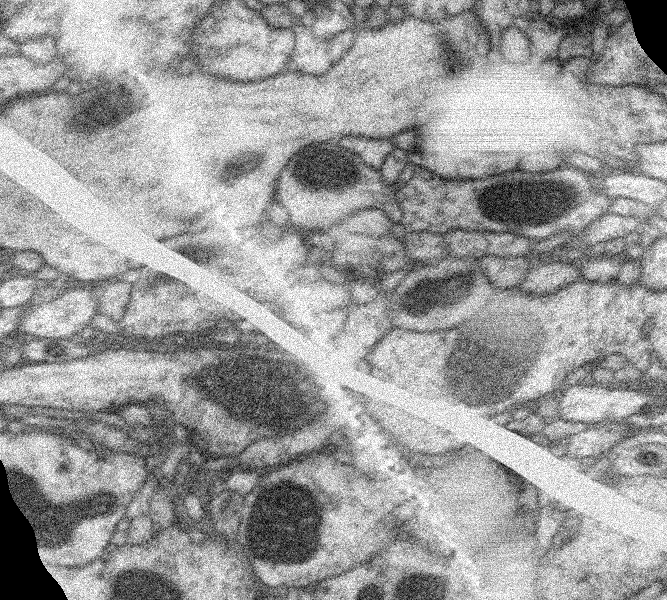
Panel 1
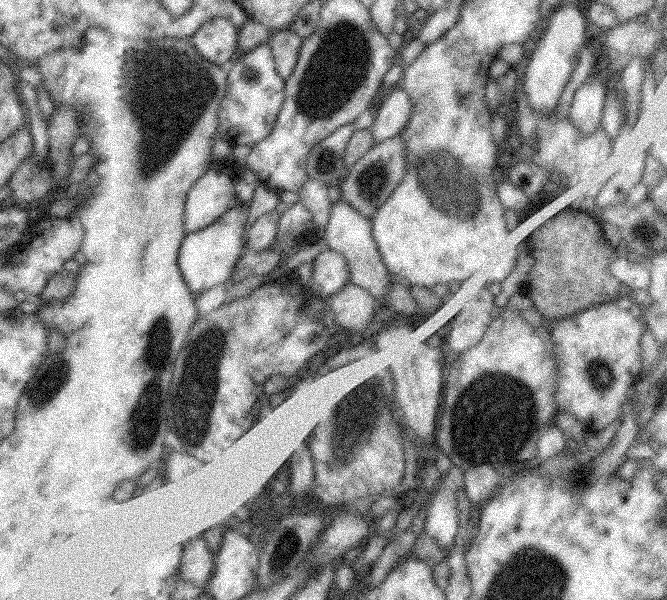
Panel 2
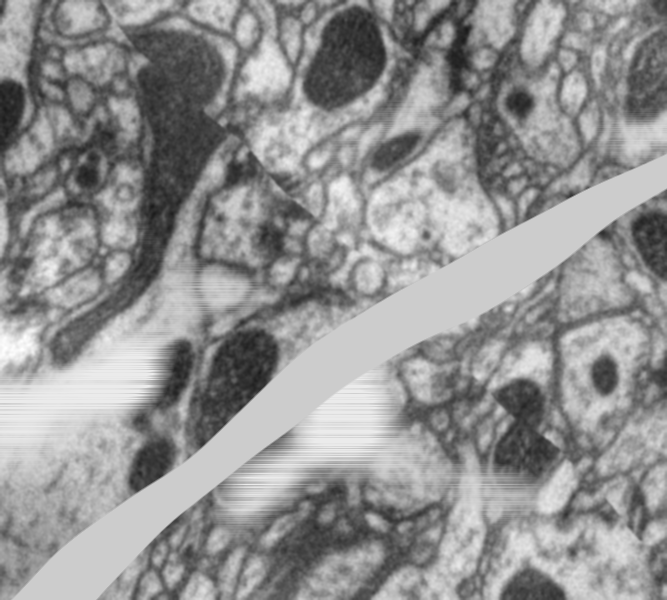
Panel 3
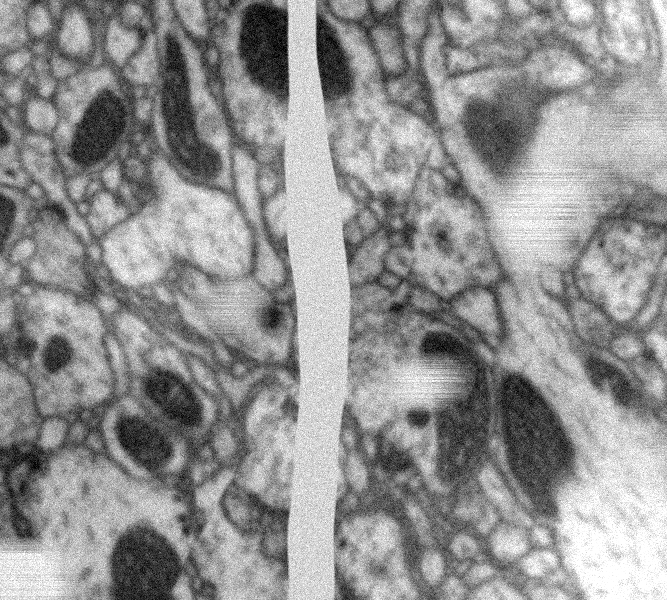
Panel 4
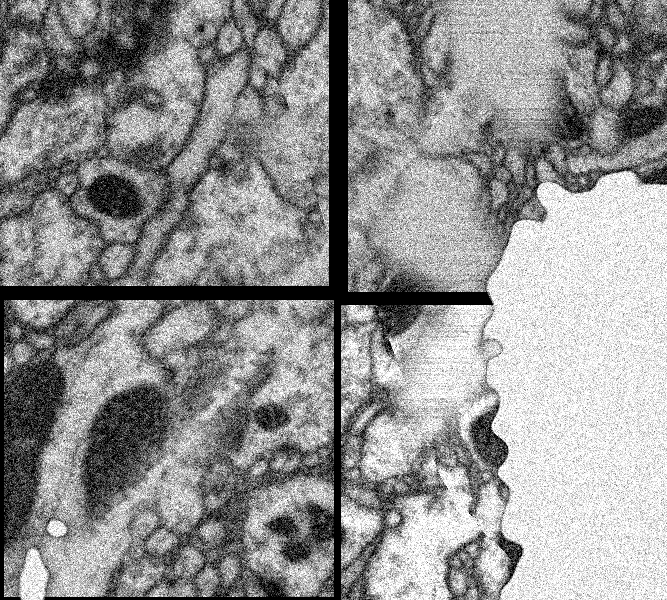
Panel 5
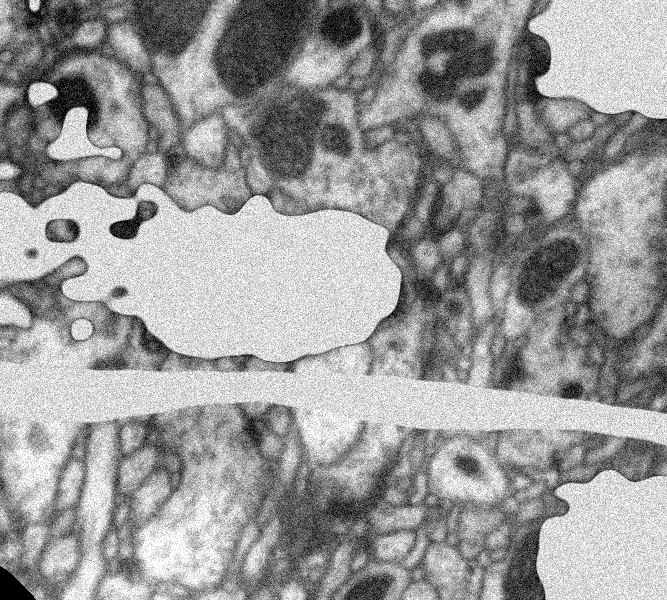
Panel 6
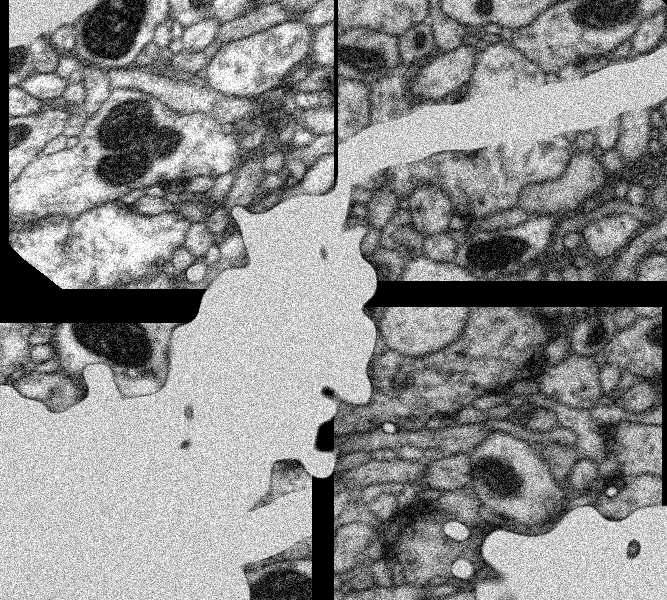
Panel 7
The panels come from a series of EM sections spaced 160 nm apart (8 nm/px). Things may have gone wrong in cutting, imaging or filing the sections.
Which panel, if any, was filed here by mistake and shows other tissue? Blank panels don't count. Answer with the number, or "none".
none

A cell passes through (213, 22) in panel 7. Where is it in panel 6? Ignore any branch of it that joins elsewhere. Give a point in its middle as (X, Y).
(454, 61)

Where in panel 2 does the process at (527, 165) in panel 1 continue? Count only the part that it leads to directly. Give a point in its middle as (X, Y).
(286, 45)

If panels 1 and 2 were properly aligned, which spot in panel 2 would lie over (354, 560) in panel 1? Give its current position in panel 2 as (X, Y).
(565, 375)

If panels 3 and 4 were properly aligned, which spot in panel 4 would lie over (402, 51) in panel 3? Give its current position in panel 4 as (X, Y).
(215, 46)

